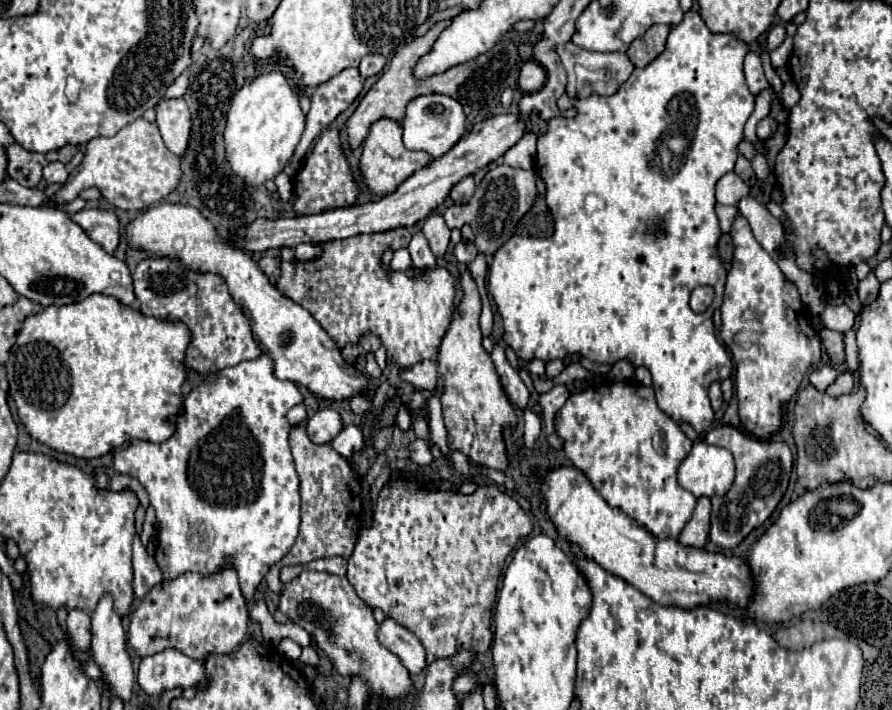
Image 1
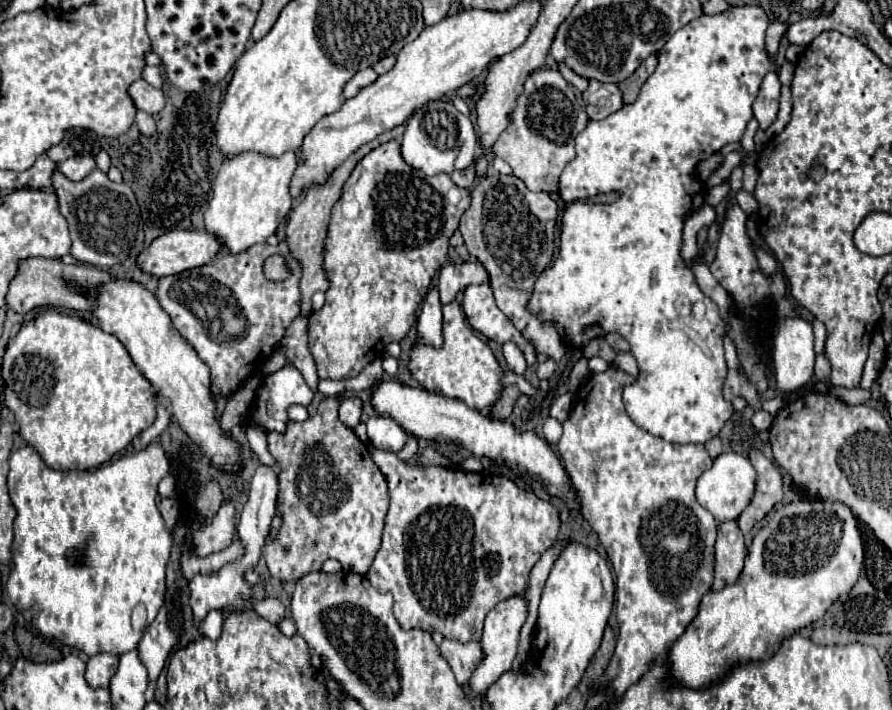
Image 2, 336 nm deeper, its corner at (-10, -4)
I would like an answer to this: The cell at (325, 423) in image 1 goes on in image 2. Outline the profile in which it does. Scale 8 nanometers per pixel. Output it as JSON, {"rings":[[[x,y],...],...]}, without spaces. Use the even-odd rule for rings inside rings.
{"rings":[[[347,397],[343,399],[341,407],[339,407],[339,419],[347,425],[347,427],[355,427],[359,423],[359,417],[361,417],[361,399],[359,397]]]}

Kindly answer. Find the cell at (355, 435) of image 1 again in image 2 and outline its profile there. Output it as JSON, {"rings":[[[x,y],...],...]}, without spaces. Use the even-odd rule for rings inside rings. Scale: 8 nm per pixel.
{"rings":[[[379,415],[367,421],[367,435],[375,449],[391,453],[399,453],[409,439],[409,433],[399,423],[395,423],[395,419]]]}

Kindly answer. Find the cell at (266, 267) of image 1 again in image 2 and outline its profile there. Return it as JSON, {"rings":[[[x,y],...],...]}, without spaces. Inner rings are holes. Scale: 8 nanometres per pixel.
{"rings":[[[287,243],[271,247],[255,245],[239,255],[217,255],[211,263],[159,279],[157,299],[169,313],[173,327],[193,345],[197,355],[211,369],[211,389],[217,401],[229,399],[239,385],[259,369],[273,353],[289,323],[301,307],[301,265],[291,257]],[[283,255],[289,269],[285,281],[269,281],[263,273],[265,259]]]}

